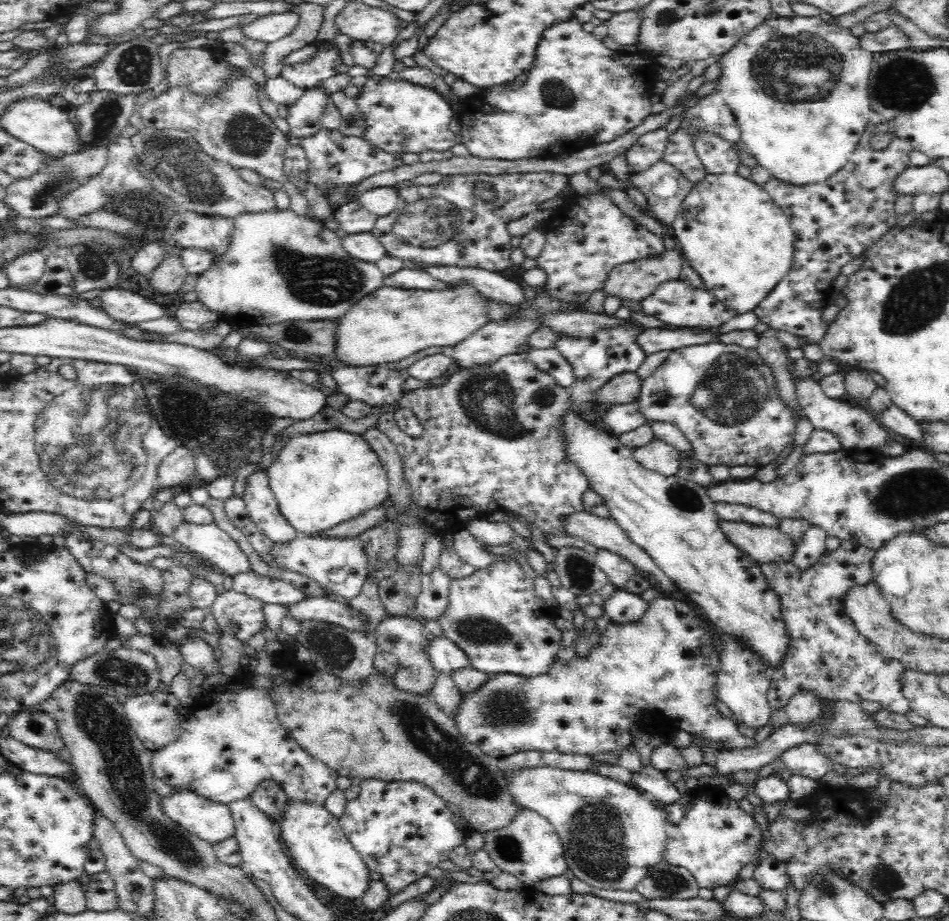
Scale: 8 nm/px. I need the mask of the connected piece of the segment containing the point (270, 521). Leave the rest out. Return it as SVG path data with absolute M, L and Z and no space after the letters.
M258 469L247 477L241 497L254 524L273 543L290 542L298 536L295 528L290 526L280 512L274 493L269 487L266 471Z

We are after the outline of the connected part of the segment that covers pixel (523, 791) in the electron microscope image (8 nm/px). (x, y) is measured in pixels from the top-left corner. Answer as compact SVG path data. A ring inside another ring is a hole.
M548 765L540 768L518 770L512 776L505 776L510 796L521 806L538 812L552 823L559 834L568 868L574 876L583 880L592 888L602 890L635 890L636 884L646 876L650 867L663 860L666 848L666 822L662 806L654 799L635 789L631 785L621 784L604 776L574 770L559 770Z

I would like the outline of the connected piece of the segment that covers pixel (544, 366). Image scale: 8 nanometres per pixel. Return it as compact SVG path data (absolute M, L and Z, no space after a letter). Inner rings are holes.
M556 347L532 348L530 352L524 352L524 359L532 361L534 367L550 373L558 385L569 388L574 384L574 369Z

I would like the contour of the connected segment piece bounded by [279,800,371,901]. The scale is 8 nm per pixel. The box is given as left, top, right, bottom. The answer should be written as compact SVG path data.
M288 800L284 820L280 822L279 836L290 852L299 871L330 888L337 896L348 900L360 900L368 884L370 869L346 838L338 819L322 804L308 804L302 800Z

